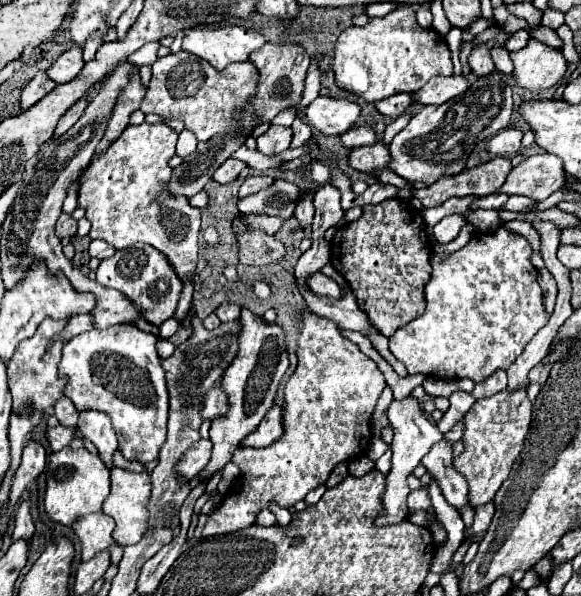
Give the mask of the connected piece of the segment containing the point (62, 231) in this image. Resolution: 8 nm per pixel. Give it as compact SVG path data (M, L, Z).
M60 214L56 222L56 236L58 238L72 238L76 234L76 220L70 214Z

